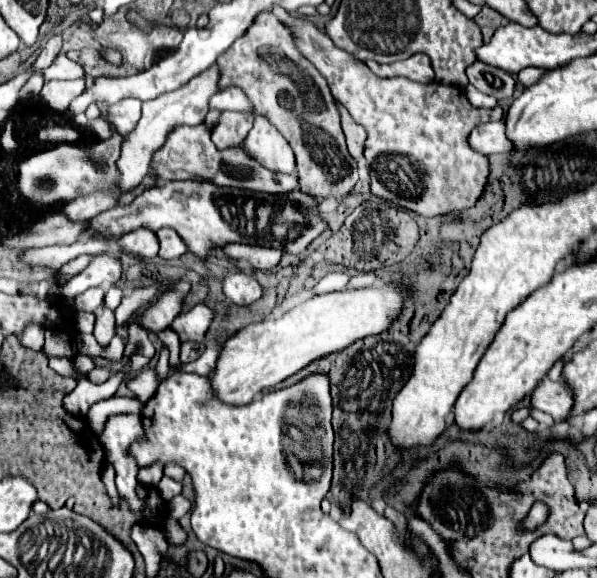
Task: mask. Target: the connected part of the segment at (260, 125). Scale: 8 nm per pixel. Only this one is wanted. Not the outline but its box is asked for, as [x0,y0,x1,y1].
[242,114,294,174]

